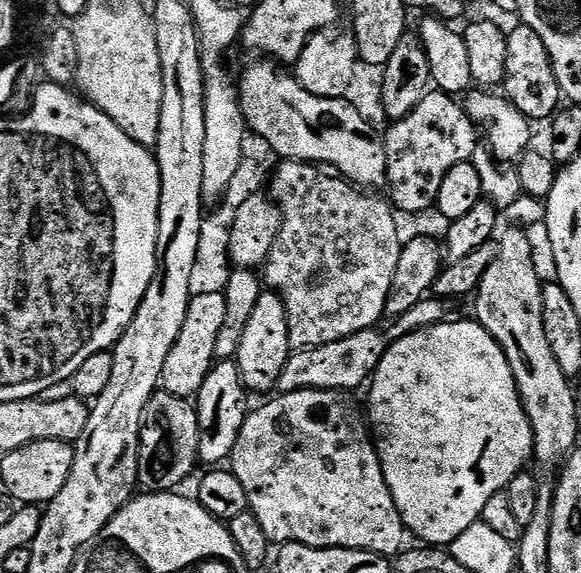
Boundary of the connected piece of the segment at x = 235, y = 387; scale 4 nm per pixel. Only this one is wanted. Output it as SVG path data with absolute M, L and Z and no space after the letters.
M220 360L202 380L202 388L194 396L196 415L200 421L200 456L199 461L205 467L216 468L227 463L234 452L234 444L238 444L238 436L242 432L242 424L248 418L250 406L244 403L246 387L240 379L240 369L235 361Z

